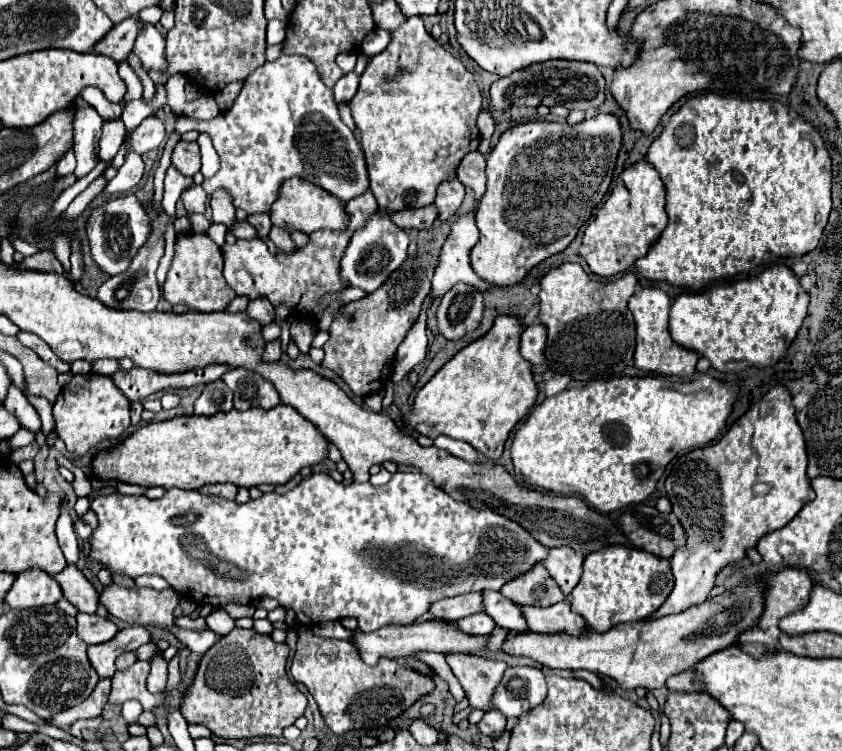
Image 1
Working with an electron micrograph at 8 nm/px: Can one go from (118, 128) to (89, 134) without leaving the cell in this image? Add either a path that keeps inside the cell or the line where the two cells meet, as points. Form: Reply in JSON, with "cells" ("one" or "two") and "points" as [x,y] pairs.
{"cells":"two","points":[[100,161],[99,141],[102,135],[102,126],[104,121]]}

